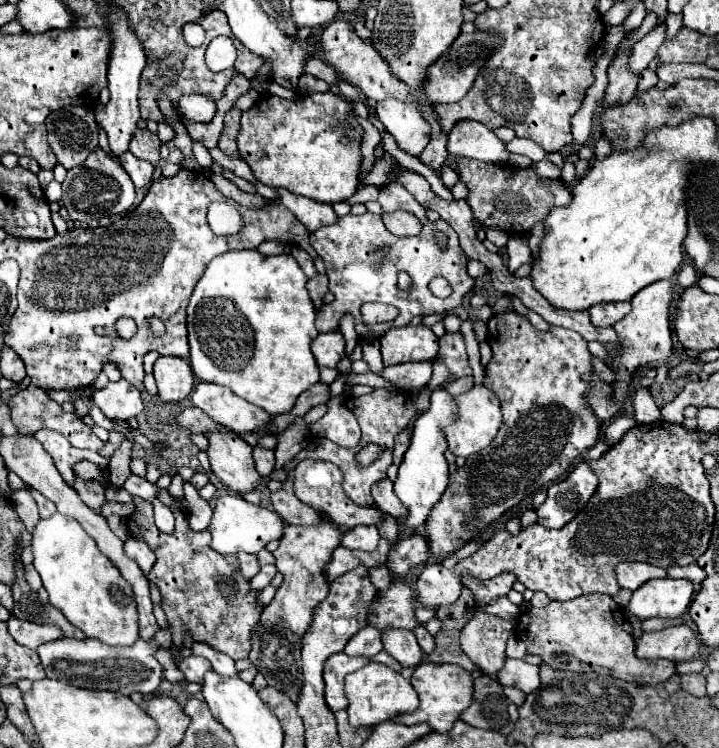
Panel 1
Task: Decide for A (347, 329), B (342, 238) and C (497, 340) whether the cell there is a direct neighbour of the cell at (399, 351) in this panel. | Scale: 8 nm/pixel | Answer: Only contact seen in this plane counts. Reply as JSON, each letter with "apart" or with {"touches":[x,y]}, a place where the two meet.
{"A":"apart","B":{"touches":[393,326]},"C":"apart"}

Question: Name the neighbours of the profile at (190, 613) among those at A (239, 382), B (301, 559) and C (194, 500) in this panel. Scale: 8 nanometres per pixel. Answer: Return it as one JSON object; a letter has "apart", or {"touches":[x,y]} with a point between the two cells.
{"A":"apart","B":{"touches":[252,631]},"C":{"touches":[189,526]}}

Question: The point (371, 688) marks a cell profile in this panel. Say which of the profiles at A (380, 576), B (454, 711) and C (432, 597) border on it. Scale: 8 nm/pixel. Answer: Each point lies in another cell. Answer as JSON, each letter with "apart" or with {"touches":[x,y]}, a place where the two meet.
{"A":"apart","B":{"touches":[418,700]},"C":"apart"}

